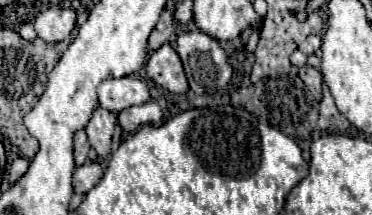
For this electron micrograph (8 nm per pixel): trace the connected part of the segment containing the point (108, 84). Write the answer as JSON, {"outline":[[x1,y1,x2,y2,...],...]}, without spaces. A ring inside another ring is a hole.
{"outline":[[120,77,120,79,106,79,98,85,100,107,120,113,132,105,142,105,150,99,148,87,144,81,136,77]]}

